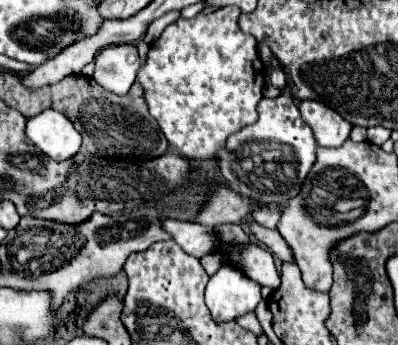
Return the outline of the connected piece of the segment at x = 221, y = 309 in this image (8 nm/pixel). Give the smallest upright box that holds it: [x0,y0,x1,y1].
[206,265,262,323]

